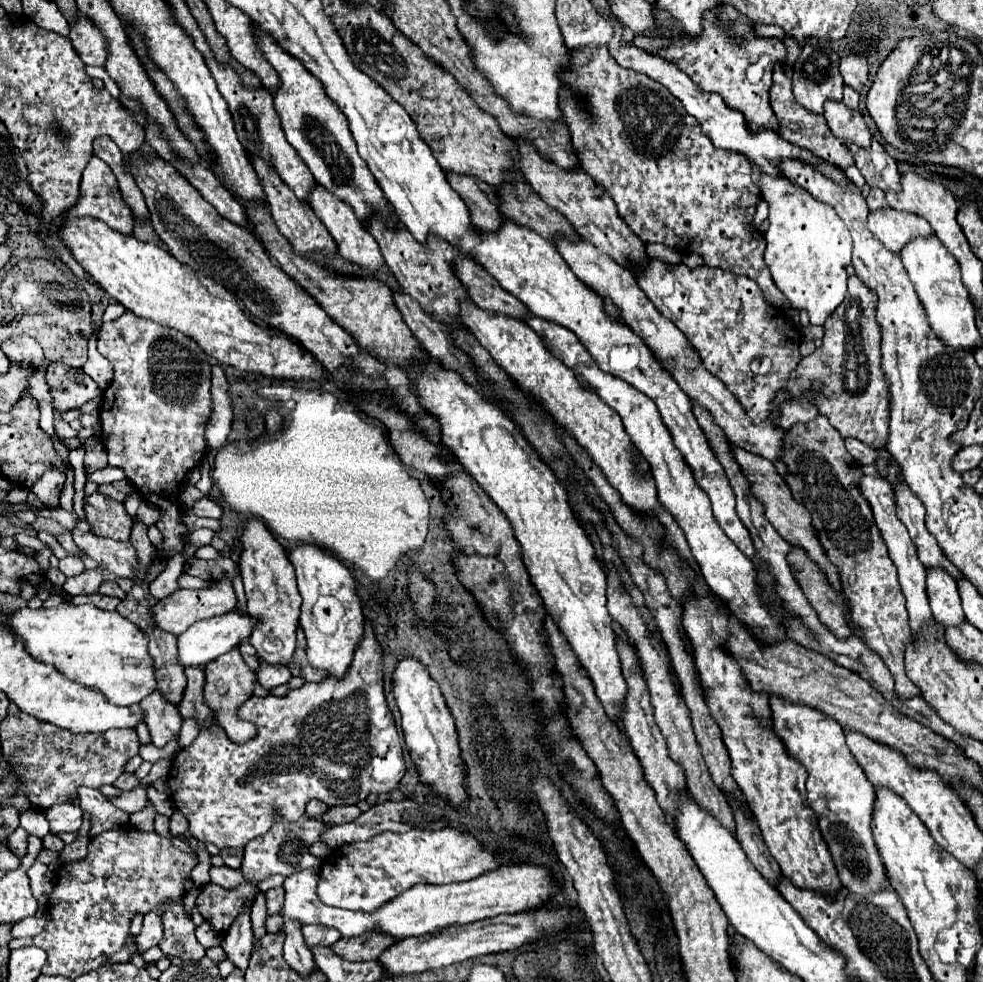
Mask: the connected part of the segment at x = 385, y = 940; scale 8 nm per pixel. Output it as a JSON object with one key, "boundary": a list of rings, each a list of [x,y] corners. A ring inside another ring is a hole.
{"boundary":[[[368,932],[358,938],[340,938],[336,944],[332,944],[332,952],[344,960],[366,962],[376,960],[390,944],[394,944],[394,938],[380,932]]]}

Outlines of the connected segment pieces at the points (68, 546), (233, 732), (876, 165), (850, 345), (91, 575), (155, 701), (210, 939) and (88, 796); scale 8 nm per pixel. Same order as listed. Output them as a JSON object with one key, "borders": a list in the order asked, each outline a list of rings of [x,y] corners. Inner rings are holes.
{"borders":[[[[70,532],[60,534],[60,536],[58,536],[58,542],[60,542],[60,546],[68,552],[68,556],[80,558],[80,556],[78,556],[78,546],[74,546],[74,540],[72,540],[72,534],[70,534]]],[[[236,646],[234,650],[230,650],[230,654],[222,654],[222,658],[218,658],[218,662],[210,662],[210,666],[204,668],[206,674],[206,684],[204,684],[204,700],[206,704],[216,712],[216,718],[220,722],[220,726],[228,732],[228,736],[234,742],[246,742],[250,738],[254,738],[256,728],[250,722],[240,722],[236,716],[238,706],[242,706],[254,690],[254,680],[256,674],[246,666],[240,648]]],[[[872,140],[872,146],[868,150],[858,148],[854,144],[848,144],[848,148],[850,148],[850,154],[854,156],[856,168],[872,188],[880,188],[884,192],[902,190],[896,162],[884,152],[884,148],[876,140]]],[[[858,276],[848,278],[848,292],[844,302],[834,310],[834,314],[826,320],[822,346],[816,348],[810,356],[802,358],[796,370],[788,378],[786,390],[796,396],[810,396],[818,408],[820,414],[824,414],[830,424],[844,436],[844,438],[856,438],[872,448],[884,448],[884,440],[888,438],[888,418],[890,418],[890,396],[886,388],[884,374],[880,370],[880,328],[874,318],[876,310],[876,294],[872,294]],[[812,382],[820,382],[820,390],[812,392]]],[[[86,570],[80,576],[72,576],[64,582],[64,590],[72,596],[76,594],[92,594],[98,592],[98,586],[102,584],[102,570]]],[[[154,690],[146,700],[142,700],[140,706],[142,710],[146,710],[144,722],[150,728],[154,746],[164,748],[172,740],[172,736],[180,732],[182,716],[178,714],[176,706],[170,706],[170,702],[166,702],[162,694],[158,694],[158,690]]],[[[204,922],[200,928],[196,928],[196,936],[198,936],[198,942],[206,948],[218,946],[222,942],[222,938],[218,938],[218,934],[212,930],[212,926],[208,922]]],[[[80,786],[78,788],[80,808],[90,816],[90,836],[98,836],[106,830],[120,830],[130,824],[130,814],[116,808],[100,790]]]]}

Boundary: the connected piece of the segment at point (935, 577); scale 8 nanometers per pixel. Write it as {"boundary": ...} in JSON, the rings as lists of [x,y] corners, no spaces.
{"boundary":[[[928,570],[926,592],[930,598],[932,614],[942,628],[962,626],[966,622],[960,594],[958,594],[958,588],[952,576],[948,576],[944,570]]]}

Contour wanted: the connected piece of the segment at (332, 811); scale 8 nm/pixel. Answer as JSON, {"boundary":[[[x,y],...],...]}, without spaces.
{"boundary":[[[334,806],[334,808],[328,808],[328,812],[324,814],[324,822],[328,826],[338,826],[338,824],[354,822],[360,814],[362,810],[358,806]]]}

